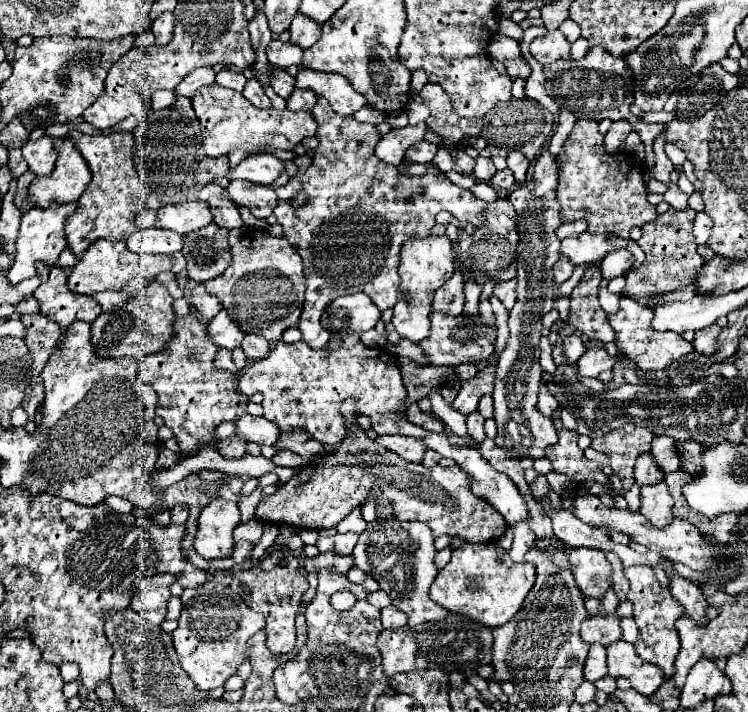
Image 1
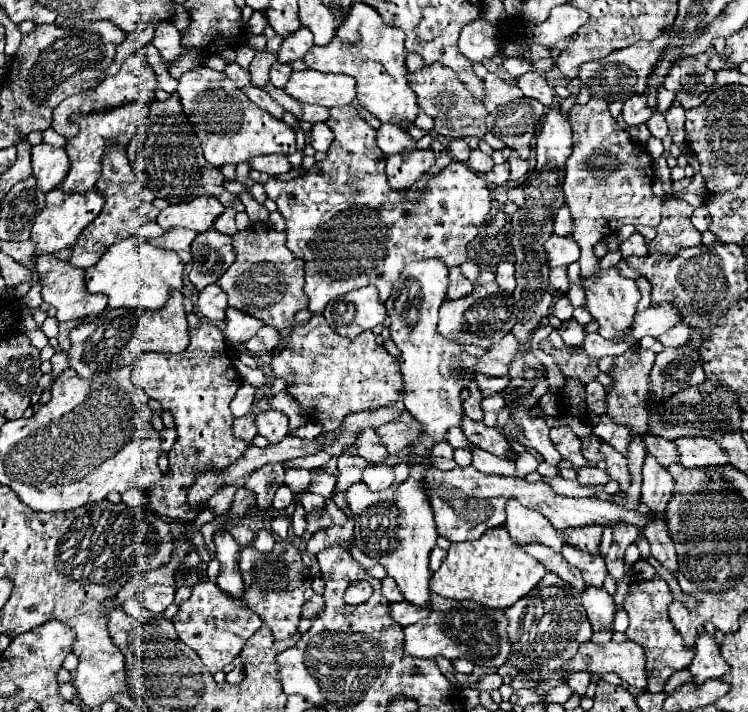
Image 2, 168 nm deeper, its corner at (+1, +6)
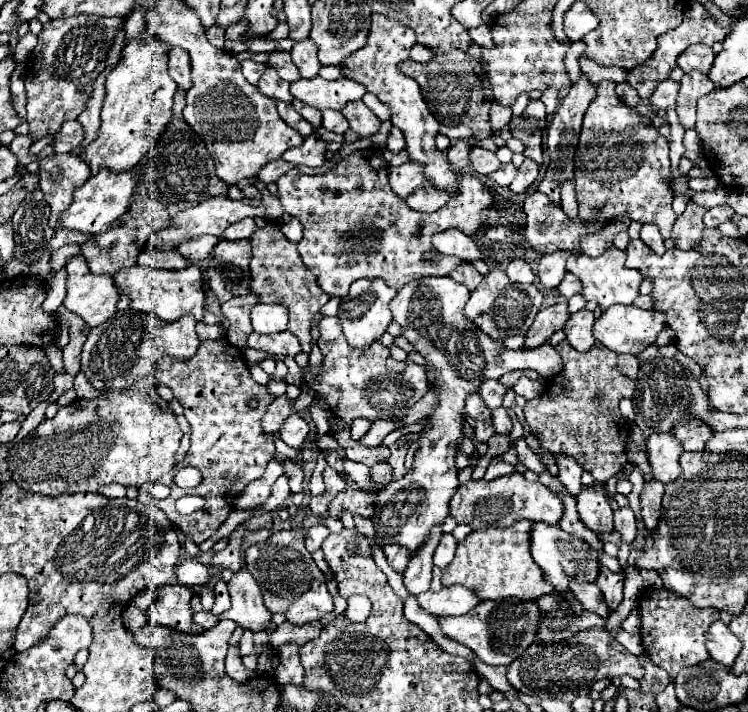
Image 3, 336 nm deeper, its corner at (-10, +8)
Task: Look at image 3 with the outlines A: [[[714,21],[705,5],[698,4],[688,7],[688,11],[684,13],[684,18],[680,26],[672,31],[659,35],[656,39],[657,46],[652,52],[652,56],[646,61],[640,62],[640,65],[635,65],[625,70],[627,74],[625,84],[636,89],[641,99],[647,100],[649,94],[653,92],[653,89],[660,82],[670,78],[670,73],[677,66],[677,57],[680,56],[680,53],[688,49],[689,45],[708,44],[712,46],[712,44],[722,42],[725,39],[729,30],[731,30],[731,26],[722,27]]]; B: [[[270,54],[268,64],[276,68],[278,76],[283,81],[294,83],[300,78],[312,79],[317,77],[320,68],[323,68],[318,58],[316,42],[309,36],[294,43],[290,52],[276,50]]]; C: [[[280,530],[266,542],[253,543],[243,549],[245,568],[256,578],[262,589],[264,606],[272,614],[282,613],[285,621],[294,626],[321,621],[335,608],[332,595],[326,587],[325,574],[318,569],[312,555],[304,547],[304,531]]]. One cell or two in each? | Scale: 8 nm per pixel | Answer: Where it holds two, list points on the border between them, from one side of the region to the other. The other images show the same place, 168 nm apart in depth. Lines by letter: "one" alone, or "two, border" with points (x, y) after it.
A: one
B: two, border (289, 52), (290, 58), (301, 77)
C: one

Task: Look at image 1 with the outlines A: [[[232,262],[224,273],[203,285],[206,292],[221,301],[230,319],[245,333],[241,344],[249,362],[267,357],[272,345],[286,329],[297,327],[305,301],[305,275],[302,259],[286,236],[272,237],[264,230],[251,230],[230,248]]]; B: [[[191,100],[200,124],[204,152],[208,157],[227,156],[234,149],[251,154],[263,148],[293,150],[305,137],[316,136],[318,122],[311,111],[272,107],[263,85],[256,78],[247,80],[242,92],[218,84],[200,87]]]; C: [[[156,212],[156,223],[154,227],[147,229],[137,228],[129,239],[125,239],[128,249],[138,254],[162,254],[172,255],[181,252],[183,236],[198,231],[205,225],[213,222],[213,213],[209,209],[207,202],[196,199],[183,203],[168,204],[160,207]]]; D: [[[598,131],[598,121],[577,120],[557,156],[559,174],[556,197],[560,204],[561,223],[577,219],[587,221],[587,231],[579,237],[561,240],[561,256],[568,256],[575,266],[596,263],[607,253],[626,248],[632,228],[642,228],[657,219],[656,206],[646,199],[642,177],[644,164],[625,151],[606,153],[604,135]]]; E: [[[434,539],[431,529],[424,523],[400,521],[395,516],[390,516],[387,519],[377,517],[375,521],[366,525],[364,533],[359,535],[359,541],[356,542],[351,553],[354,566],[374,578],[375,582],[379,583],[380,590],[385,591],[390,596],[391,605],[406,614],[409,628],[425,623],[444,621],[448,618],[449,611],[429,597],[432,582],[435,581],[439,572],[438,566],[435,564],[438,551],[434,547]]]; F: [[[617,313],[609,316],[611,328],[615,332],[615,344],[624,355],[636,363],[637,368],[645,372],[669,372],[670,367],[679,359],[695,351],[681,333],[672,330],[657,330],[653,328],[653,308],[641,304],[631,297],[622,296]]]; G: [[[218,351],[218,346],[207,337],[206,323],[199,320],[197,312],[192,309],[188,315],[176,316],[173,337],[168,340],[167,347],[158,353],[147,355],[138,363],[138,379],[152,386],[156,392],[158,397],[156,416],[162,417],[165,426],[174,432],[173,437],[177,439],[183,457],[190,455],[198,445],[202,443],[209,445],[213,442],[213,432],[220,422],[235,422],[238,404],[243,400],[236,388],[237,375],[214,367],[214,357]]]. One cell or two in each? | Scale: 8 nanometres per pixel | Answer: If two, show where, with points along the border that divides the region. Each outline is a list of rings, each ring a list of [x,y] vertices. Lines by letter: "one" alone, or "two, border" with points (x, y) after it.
A: two, border (245, 334), (250, 332), (260, 334), (272, 344)
B: two, border (242, 92), (255, 106), (270, 106)
C: two, border (155, 226), (168, 228), (183, 235)
D: two, border (587, 231), (619, 235), (626, 240)
E: one
F: one
G: one

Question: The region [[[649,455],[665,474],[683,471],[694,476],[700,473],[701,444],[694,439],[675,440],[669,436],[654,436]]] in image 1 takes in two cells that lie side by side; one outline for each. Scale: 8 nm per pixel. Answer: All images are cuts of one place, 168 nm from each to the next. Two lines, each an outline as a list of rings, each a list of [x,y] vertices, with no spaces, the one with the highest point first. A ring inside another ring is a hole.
[[[654,436],[649,455],[658,468],[665,474],[681,470],[681,461],[675,447],[675,438],[669,436]]]
[[[694,439],[675,440],[675,447],[681,461],[681,471],[694,476],[700,473],[701,467],[701,444]]]

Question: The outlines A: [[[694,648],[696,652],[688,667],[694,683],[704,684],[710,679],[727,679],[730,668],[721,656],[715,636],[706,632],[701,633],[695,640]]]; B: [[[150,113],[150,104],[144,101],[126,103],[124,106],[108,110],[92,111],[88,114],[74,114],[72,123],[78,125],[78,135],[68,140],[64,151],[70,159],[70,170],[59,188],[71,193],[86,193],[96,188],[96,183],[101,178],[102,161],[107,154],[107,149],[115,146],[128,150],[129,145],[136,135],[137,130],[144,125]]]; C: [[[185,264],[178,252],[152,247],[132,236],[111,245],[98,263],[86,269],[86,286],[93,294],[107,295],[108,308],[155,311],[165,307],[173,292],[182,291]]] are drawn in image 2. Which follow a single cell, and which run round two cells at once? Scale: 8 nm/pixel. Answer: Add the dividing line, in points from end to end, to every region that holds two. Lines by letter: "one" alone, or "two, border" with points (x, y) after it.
A: one
B: one
C: one

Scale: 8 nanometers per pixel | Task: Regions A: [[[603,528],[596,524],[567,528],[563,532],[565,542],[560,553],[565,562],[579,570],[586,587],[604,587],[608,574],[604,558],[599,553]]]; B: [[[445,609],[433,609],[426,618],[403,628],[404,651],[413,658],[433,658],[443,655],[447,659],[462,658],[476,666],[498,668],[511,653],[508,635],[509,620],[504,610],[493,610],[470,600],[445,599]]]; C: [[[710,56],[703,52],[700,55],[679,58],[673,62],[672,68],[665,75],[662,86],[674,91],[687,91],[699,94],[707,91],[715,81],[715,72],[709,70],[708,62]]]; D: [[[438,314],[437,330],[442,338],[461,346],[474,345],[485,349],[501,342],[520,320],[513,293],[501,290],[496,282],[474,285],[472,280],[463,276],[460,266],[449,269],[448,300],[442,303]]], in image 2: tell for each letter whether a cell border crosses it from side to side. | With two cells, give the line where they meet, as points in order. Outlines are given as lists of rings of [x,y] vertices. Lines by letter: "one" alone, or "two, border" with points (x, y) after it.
A: two, border (565, 542), (578, 549), (598, 553)
B: one
C: one
D: two, border (474, 285), (467, 294), (448, 300)

